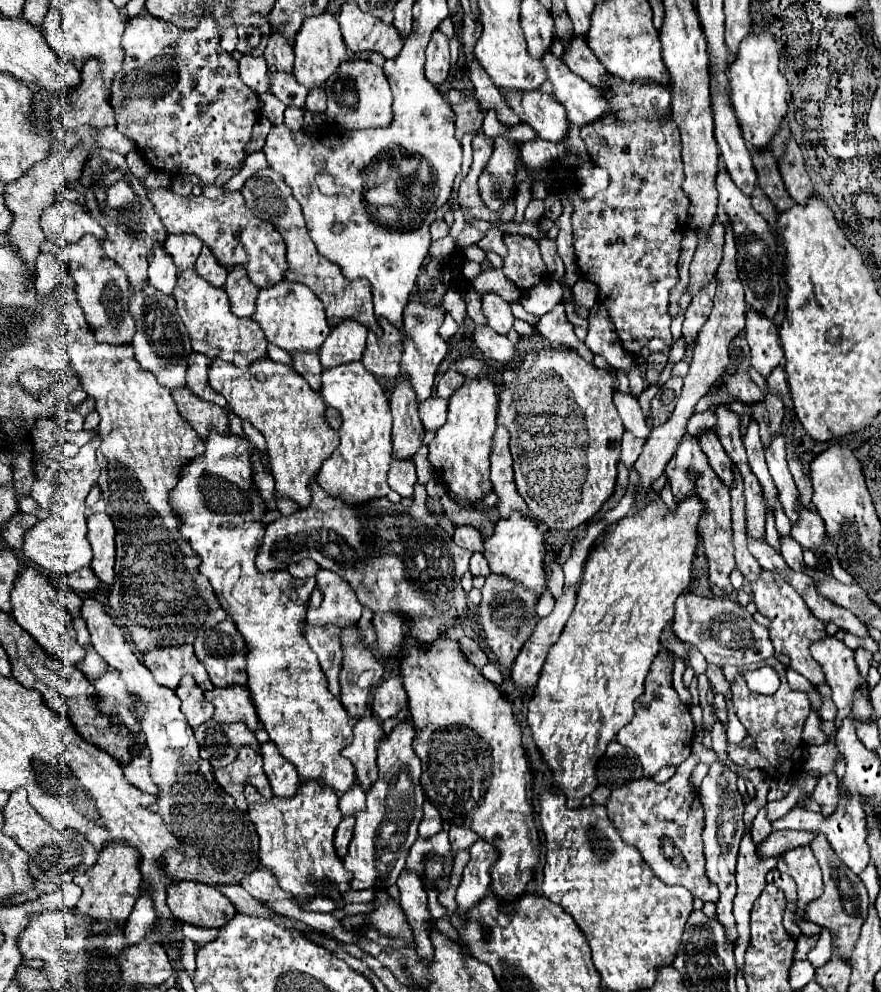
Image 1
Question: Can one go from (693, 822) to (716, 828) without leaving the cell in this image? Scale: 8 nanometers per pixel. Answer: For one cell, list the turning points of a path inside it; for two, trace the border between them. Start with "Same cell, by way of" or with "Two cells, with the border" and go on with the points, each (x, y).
Two cells, with the border (697, 791), (700, 802), (704, 807), (705, 826), (702, 832), (702, 840), (704, 841), (706, 872), (707, 877), (719, 888), (720, 897), (717, 904)

